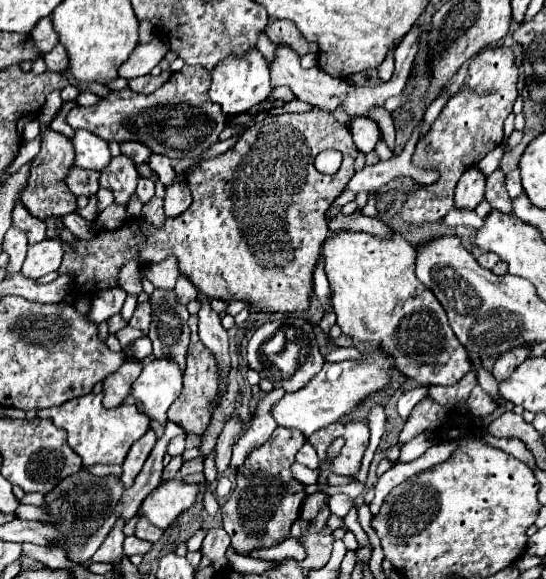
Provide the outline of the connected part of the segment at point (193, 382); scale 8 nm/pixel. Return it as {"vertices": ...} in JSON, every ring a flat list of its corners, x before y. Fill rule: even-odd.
{"vertices":[[197,315,189,317,189,327,191,327,191,343,187,351,187,367,185,367,185,385,183,393,175,399,175,403,167,411,167,419,177,423,185,433,191,435,203,435,205,429,209,427,211,415,213,415,213,401,221,391,221,381,219,381,219,365,213,357,213,353,199,341,197,335]]}

